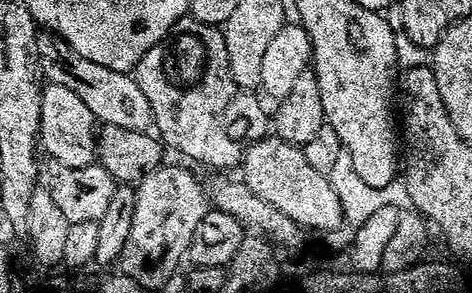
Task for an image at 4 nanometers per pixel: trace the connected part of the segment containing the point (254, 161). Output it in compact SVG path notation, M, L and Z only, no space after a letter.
M269 134L261 141L255 142L245 152L241 163L241 180L255 194L261 196L266 202L273 204L281 212L285 212L290 219L306 229L317 228L320 232L335 230L343 222L343 205L336 190L331 184L330 177L309 163L303 150L285 141L278 135Z

